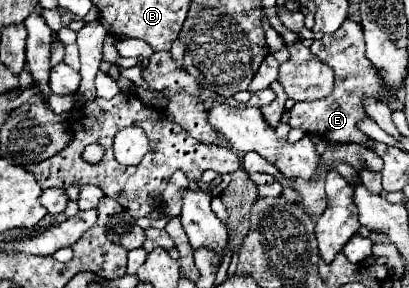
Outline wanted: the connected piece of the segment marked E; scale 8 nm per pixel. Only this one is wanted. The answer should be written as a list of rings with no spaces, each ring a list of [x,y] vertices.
[[[346,19],[336,33],[320,41],[314,41],[310,45],[310,51],[320,51],[320,61],[334,69],[334,89],[328,97],[320,101],[294,103],[290,109],[290,117],[288,117],[290,127],[304,129],[306,133],[318,135],[330,143],[364,145],[368,137],[358,129],[358,121],[366,117],[364,107],[362,107],[362,97],[374,95],[380,99],[384,95],[384,89],[380,87],[380,75],[376,75],[376,69],[364,55],[364,41],[362,41],[360,25]]]

